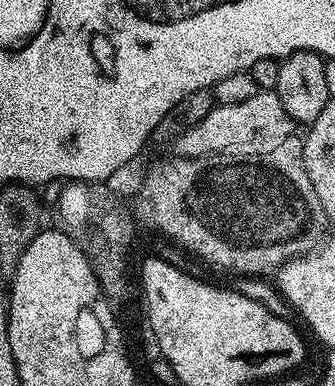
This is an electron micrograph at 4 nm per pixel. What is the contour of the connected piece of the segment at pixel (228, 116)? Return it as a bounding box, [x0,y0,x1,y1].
[173,90,296,159]

